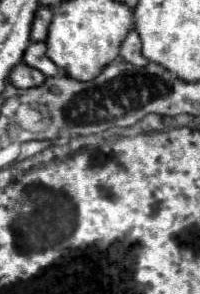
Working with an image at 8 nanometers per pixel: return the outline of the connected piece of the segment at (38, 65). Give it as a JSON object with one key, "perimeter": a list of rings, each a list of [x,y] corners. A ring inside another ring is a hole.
{"perimeter":[[[29,43],[29,47],[25,49],[23,61],[29,67],[39,69],[45,77],[57,77],[61,71],[55,63],[51,63],[51,59],[45,57],[45,43]]]}

